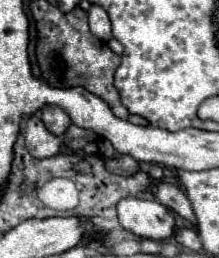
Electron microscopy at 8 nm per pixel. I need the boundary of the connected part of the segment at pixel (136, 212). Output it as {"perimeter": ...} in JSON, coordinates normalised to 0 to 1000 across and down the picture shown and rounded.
{"perimeter":[[[571,764],[534,795],[553,872],[626,919],[753,934],[799,895],[799,833],[726,779]]]}

